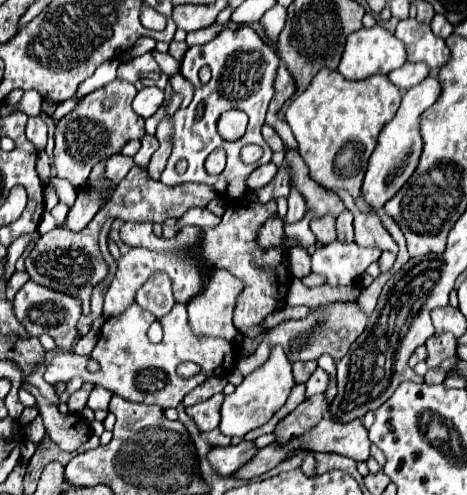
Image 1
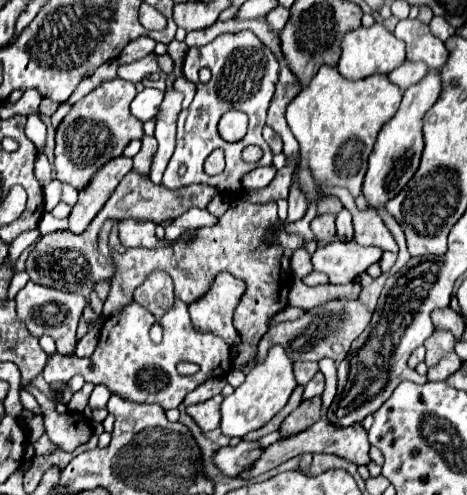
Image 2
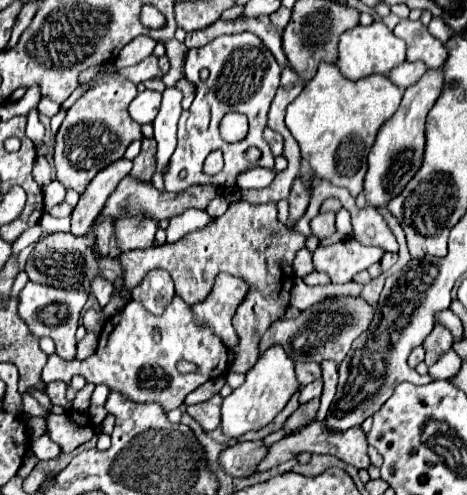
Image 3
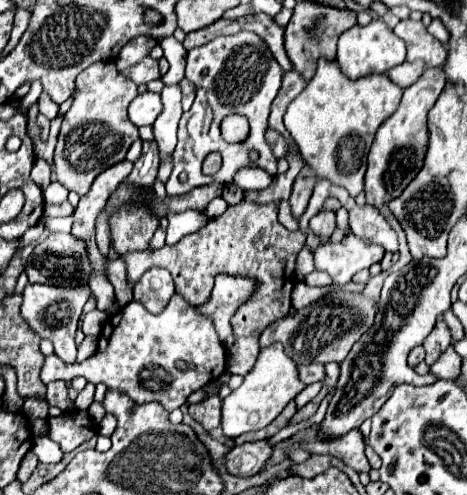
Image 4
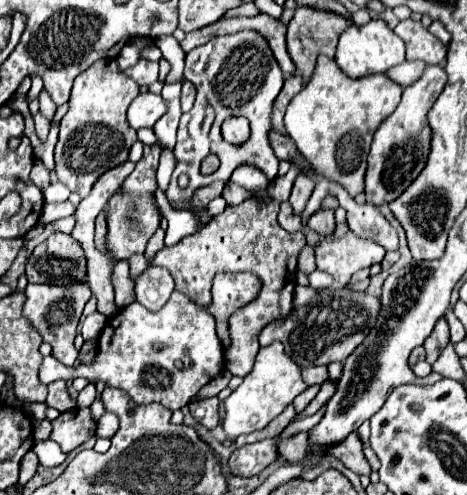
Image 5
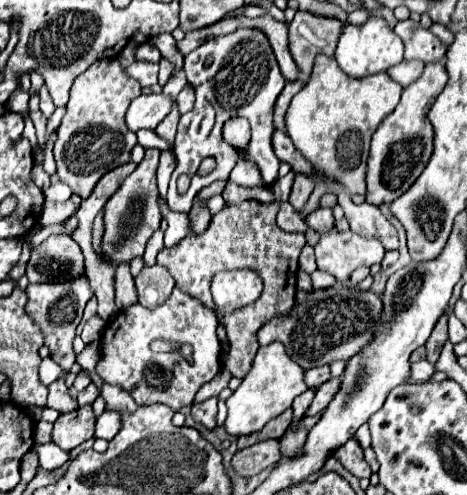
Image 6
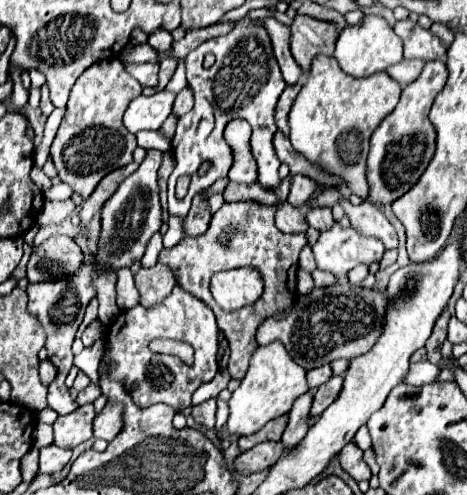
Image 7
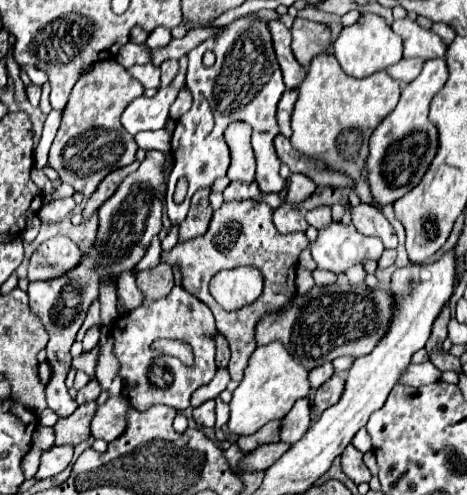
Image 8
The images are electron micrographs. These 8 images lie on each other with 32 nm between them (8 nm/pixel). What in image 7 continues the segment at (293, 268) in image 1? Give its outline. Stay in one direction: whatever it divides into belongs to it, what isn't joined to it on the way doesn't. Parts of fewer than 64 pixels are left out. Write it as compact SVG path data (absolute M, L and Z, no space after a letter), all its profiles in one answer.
M306 246L306 248L300 252L300 268L308 270L308 272L314 272L314 270L316 270L316 262L314 262L314 256L312 256L310 246Z

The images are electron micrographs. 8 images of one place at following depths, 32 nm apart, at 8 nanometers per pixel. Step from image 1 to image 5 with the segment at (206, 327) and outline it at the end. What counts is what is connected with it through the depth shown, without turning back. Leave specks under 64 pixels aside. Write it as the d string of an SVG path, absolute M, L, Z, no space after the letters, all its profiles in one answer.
M221 272L215 275L212 284L212 304L208 306L208 312L216 318L216 330L218 338L224 348L230 346L228 336L228 316L242 308L244 304L252 302L260 292L260 278L252 272Z

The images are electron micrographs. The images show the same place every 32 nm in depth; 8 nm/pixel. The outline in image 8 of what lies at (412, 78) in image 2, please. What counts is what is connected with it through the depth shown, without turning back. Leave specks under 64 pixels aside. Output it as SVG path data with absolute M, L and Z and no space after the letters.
M402 58L398 64L394 64L394 66L386 68L386 70L388 70L388 74L390 74L392 78L396 78L398 82L408 84L410 80L414 80L414 78L420 74L422 64L424 64L424 62L422 62L420 58Z

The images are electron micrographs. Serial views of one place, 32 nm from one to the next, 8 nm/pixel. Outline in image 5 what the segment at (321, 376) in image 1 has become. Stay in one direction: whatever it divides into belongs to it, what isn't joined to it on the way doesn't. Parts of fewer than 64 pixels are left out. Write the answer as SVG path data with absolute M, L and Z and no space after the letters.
M310 386L310 388L306 388L300 396L296 396L296 400L294 400L294 408L296 408L296 414L300 414L308 404L310 404L310 400L318 394L318 390L320 390L320 386Z

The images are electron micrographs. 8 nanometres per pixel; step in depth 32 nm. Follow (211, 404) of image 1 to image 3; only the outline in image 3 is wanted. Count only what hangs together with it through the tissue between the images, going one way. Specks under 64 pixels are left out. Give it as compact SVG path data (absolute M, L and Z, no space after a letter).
M214 394L210 400L188 406L188 414L206 430L214 430L220 426L220 406L222 406L222 398L218 394Z

